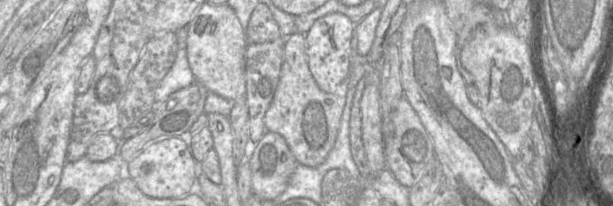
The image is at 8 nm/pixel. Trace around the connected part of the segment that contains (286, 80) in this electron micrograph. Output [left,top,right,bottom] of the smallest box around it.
[264,32,349,167]

